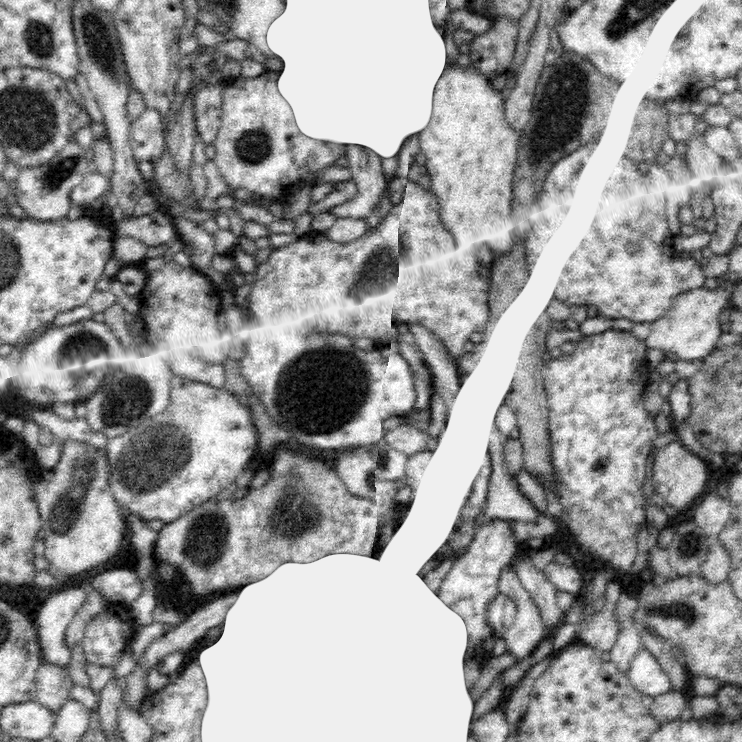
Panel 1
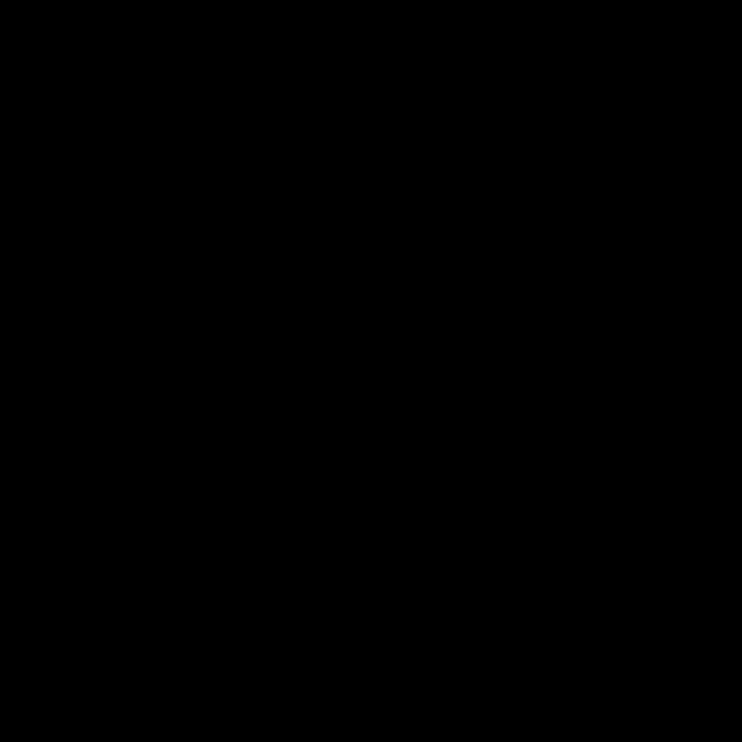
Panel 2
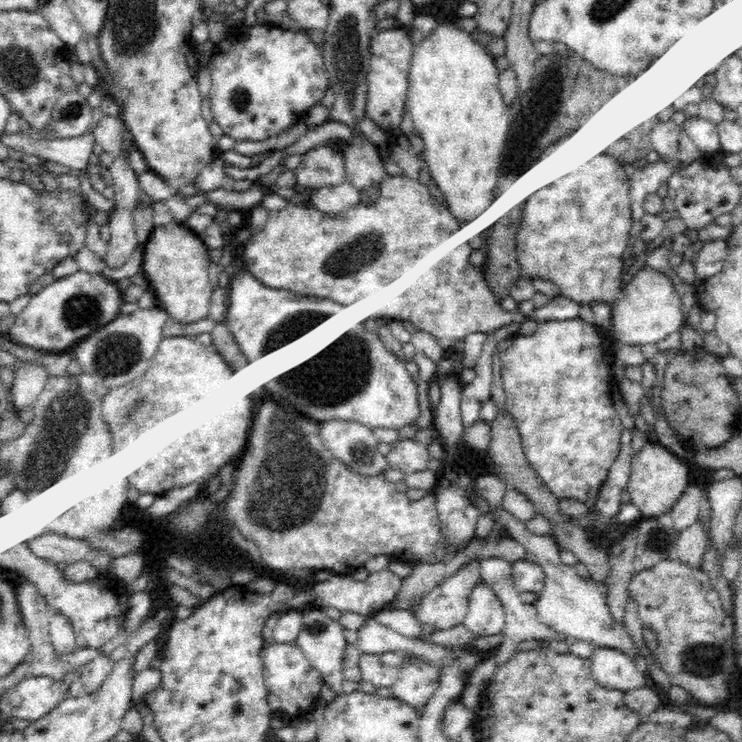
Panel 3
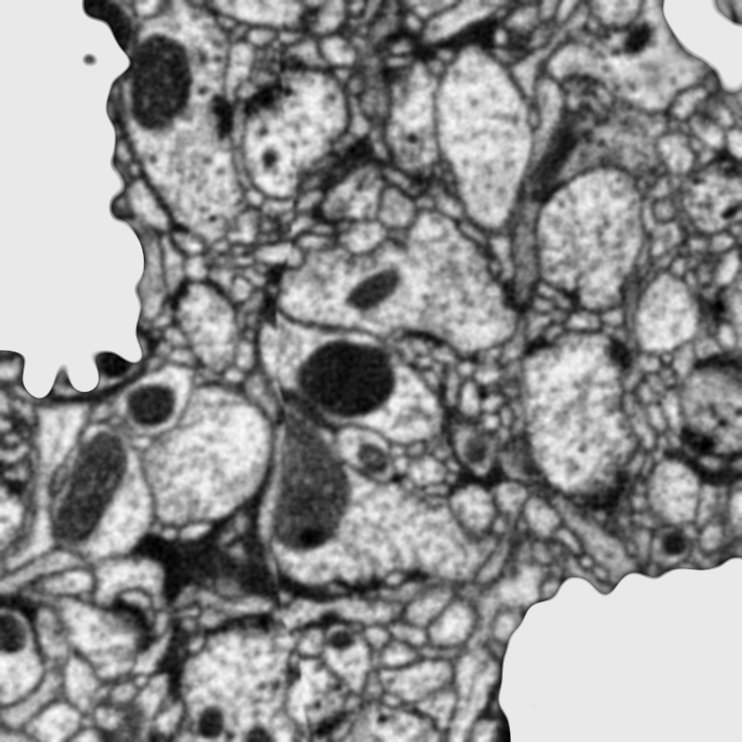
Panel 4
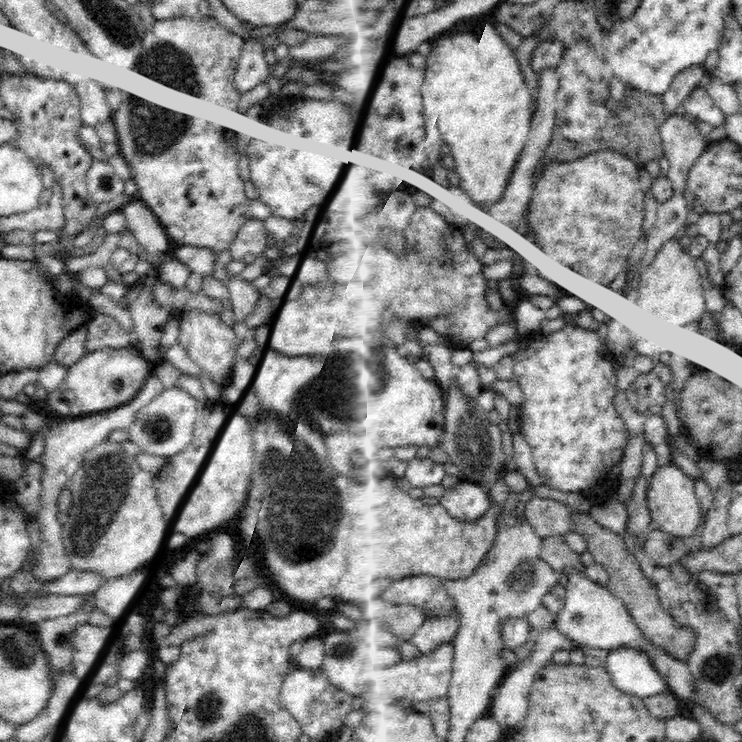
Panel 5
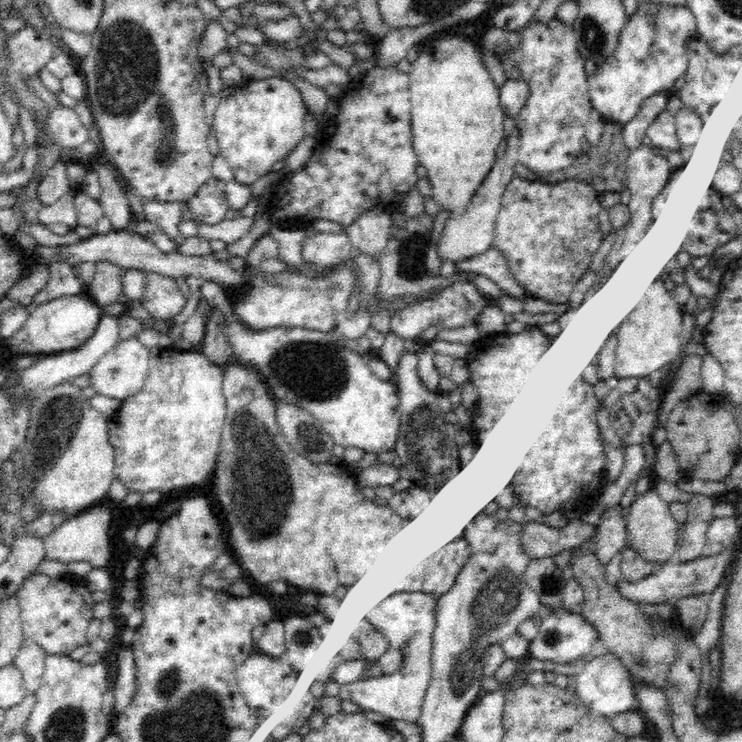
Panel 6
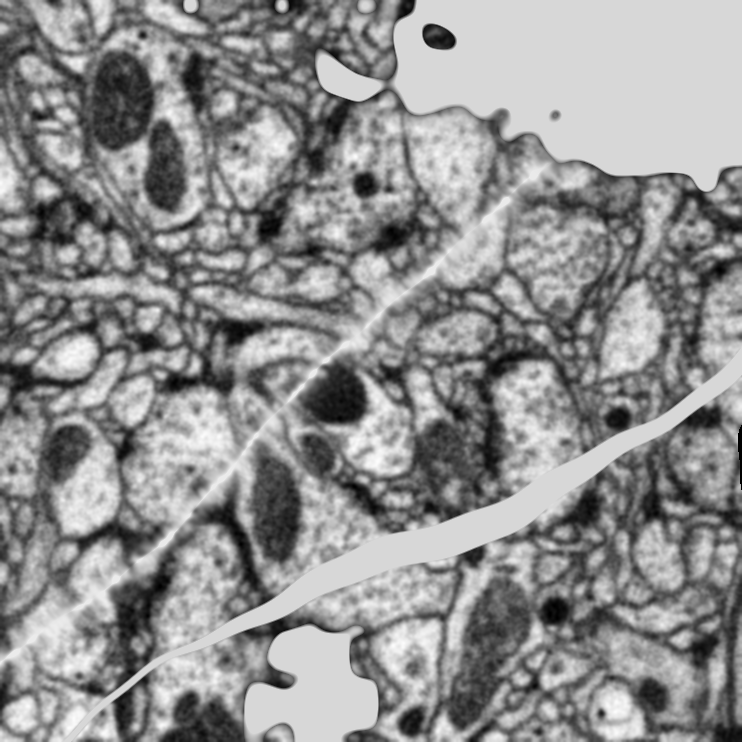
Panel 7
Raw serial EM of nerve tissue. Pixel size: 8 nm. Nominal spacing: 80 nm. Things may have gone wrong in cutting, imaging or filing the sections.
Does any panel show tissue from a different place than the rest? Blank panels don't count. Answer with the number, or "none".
none

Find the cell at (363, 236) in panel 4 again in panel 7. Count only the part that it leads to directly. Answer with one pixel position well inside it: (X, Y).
(318, 284)

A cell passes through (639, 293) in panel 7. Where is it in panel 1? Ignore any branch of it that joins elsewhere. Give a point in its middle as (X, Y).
(691, 328)

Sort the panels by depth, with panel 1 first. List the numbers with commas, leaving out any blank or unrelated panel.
1, 3, 4, 5, 6, 7

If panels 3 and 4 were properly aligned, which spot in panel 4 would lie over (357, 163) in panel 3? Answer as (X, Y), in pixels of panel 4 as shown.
(383, 194)

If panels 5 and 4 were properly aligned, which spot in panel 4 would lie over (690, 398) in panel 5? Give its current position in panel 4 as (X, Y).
(694, 395)

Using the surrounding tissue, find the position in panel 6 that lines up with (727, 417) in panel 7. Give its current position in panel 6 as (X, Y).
(731, 399)

